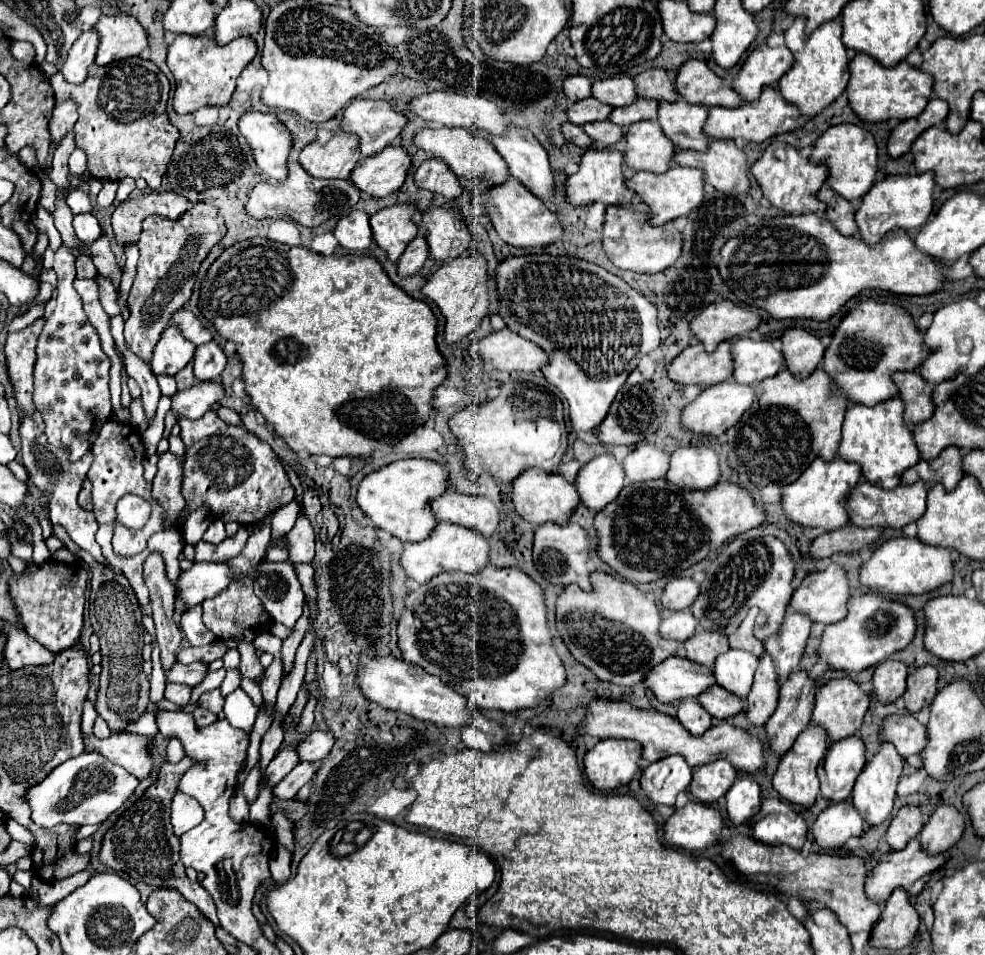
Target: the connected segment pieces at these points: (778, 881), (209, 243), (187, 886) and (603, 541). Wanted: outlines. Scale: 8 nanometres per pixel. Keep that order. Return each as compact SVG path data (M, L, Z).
M729 836L721 842L721 856L727 858L749 882L777 886L787 896L795 896L801 902L817 900L831 908L839 920L847 926L849 934L871 932L881 916L881 906L867 898L865 880L871 872L867 860L857 854L823 854L811 852L803 856L789 846L769 846L753 840L751 836Z
M195 202L195 206L177 220L159 218L159 214L143 220L143 232L137 242L137 276L129 294L131 316L125 322L125 340L127 346L145 362L149 362L153 346L157 346L163 330L169 326L169 314L173 314L173 310L181 310L189 302L201 262L223 236L225 222L209 202Z
M183 758L177 764L165 764L159 770L159 780L147 788L145 796L139 798L127 812L121 814L121 818L113 824L113 828L105 834L103 838L103 848L101 848L101 862L117 872L129 874L135 882L145 882L155 888L177 888L189 902L199 906L201 914L211 920L215 926L219 924L217 910L213 898L209 898L209 892L201 884L189 882L185 874L185 866L181 866L179 860L179 838L173 834L173 826L169 822L169 810L171 810L171 798L177 792L179 780L183 772L191 766L191 758Z
M669 480L635 482L621 490L617 500L595 516L595 528L599 536L599 556L623 578L631 582L653 582L661 576L679 576L679 572L701 562L711 550L717 550L733 536L761 526L767 518L767 510L755 502L747 488L731 482L719 482L709 490L685 490L673 486Z

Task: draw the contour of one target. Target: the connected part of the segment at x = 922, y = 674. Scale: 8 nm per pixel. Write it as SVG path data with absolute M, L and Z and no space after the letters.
M931 664L913 668L907 678L907 690L903 694L907 710L919 712L923 706L931 704L937 694L937 668Z

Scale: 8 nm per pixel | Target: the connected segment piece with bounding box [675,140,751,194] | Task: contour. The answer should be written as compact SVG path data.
M713 140L707 152L679 150L675 162L681 166L701 168L705 172L705 182L721 192L745 194L751 190L751 180L747 174L747 156L735 146L733 140Z

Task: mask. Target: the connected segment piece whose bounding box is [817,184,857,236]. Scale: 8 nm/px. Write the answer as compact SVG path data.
M829 184L821 186L817 198L827 202L827 218L837 226L837 230L843 236L853 236L857 232L855 208L853 208L853 204L849 200L841 198Z

